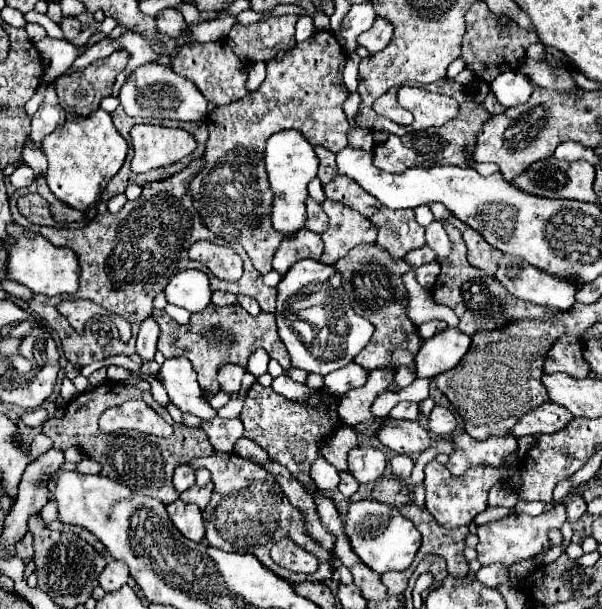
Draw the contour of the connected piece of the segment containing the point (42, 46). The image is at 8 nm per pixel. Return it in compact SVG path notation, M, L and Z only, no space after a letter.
M43 38L41 42L35 44L35 48L39 50L39 54L43 58L47 58L51 64L49 64L49 70L45 72L43 80L45 82L53 82L57 78L57 74L69 70L69 66L73 64L75 58L79 58L87 48L89 44L85 46L75 46L67 40L53 40L53 38Z

